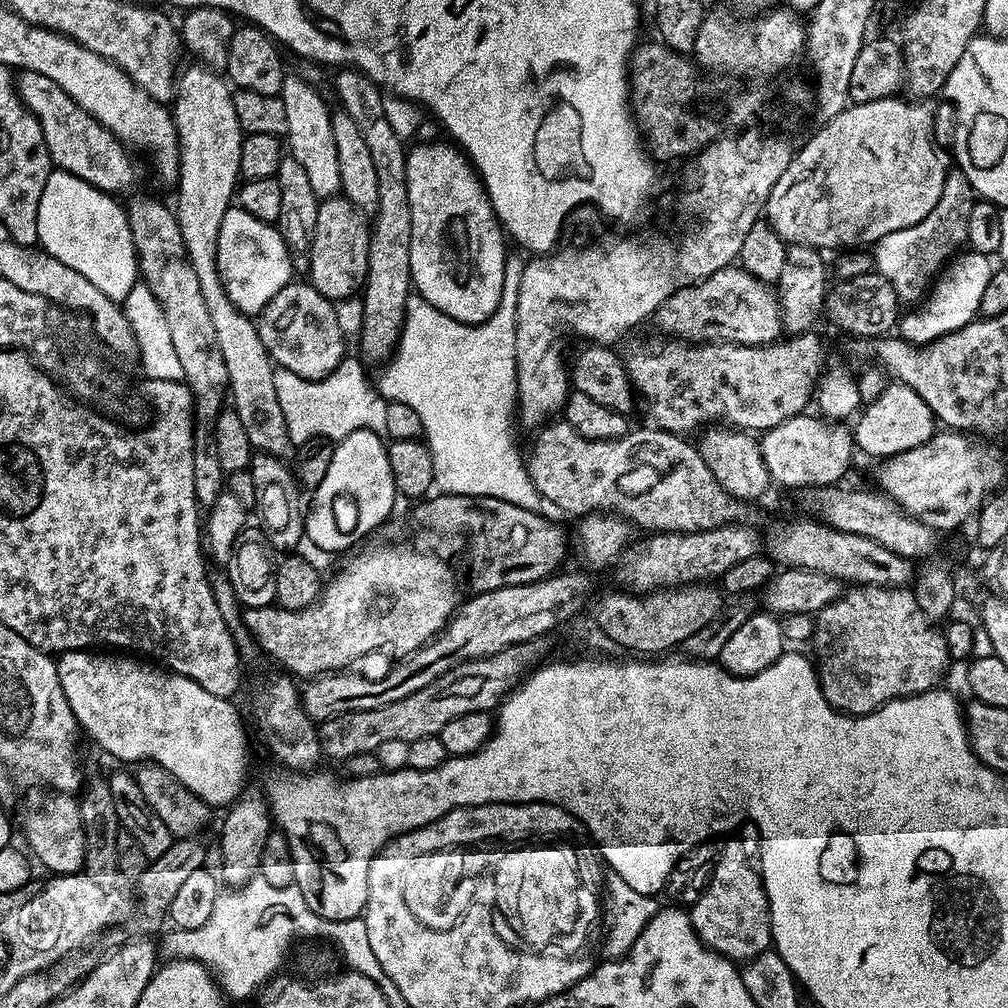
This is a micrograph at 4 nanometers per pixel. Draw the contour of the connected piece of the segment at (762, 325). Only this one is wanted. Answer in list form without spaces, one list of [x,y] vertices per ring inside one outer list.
[[[729,266],[690,284],[677,287],[666,302],[658,306],[654,323],[665,332],[665,337],[685,342],[707,342],[709,344],[741,344],[758,346],[775,344],[785,335],[784,310],[780,306],[777,289],[771,283],[760,281],[741,266]]]

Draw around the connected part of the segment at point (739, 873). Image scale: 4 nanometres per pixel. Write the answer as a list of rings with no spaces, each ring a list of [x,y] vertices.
[[[732,840],[724,848],[720,861],[711,869],[708,883],[696,903],[691,905],[692,928],[711,952],[731,962],[747,962],[773,947],[768,895],[759,871],[748,861],[744,848]]]

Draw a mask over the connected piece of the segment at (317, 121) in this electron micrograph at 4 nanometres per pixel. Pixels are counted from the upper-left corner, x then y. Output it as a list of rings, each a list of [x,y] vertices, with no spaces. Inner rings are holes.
[[[299,74],[285,75],[280,87],[280,101],[286,106],[288,131],[286,144],[290,147],[290,155],[298,158],[298,163],[306,169],[310,186],[314,186],[314,194],[318,198],[335,196],[340,192],[340,171],[338,170],[338,150],[334,146],[334,130],[330,108],[324,105],[324,100],[319,96],[317,85],[309,84]]]

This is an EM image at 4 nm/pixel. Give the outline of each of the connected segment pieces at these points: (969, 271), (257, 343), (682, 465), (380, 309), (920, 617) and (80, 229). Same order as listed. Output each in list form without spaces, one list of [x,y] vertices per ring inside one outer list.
[[[961,251],[954,262],[949,263],[941,271],[927,299],[915,310],[905,311],[901,315],[898,321],[899,335],[910,344],[927,346],[933,340],[938,340],[942,336],[947,336],[949,332],[957,332],[962,326],[971,324],[977,319],[982,294],[986,294],[986,286],[990,283],[994,271],[992,260],[993,257],[987,252]]]
[[[199,62],[193,65],[181,76],[179,73],[174,84],[174,103],[170,108],[176,124],[176,143],[180,145],[180,174],[174,181],[176,221],[182,230],[182,242],[186,242],[194,274],[198,274],[198,286],[202,286],[202,298],[206,298],[206,310],[210,310],[210,318],[218,334],[218,346],[222,346],[231,407],[238,418],[242,418],[246,438],[250,438],[256,452],[288,458],[293,455],[294,445],[288,437],[286,418],[278,402],[278,390],[274,390],[277,369],[266,346],[262,346],[256,320],[249,313],[240,312],[234,302],[230,302],[216,265],[222,218],[226,218],[229,208],[233,207],[241,179],[242,142],[246,133],[240,128],[238,114],[234,114],[233,89],[229,81]]]
[[[548,422],[543,425],[544,429],[536,436],[536,441],[532,444],[532,453],[526,456],[526,465],[529,478],[533,485],[540,493],[545,501],[548,500],[556,508],[561,508],[564,512],[569,512],[575,518],[583,518],[590,512],[607,512],[615,514],[633,525],[636,524],[640,528],[648,528],[649,533],[653,532],[701,532],[702,530],[710,530],[717,528],[723,524],[733,523],[737,519],[736,516],[740,512],[741,505],[737,503],[734,497],[716,481],[710,467],[703,461],[701,449],[694,443],[687,444],[683,435],[674,432],[665,432],[655,426],[647,426],[648,428],[640,428],[629,431],[627,436],[618,438],[617,440],[587,440],[582,434],[578,434],[567,422],[559,422],[560,424],[552,424],[556,422]]]
[[[340,70],[336,76],[336,92],[340,95],[343,111],[358,122],[362,138],[370,149],[374,171],[378,174],[378,202],[374,219],[370,224],[368,238],[368,275],[362,285],[364,296],[364,329],[360,340],[372,356],[387,357],[400,341],[400,331],[404,324],[406,302],[412,288],[410,270],[410,234],[412,233],[412,211],[406,182],[405,141],[396,133],[394,126],[384,113],[385,97],[380,97],[381,89],[359,70]]]
[[[866,584],[849,587],[836,601],[826,605],[820,612],[817,612],[814,616],[814,621],[815,632],[810,640],[812,644],[816,643],[816,656],[814,655],[814,660],[818,665],[820,689],[823,690],[826,702],[830,702],[833,710],[843,712],[845,716],[865,716],[871,712],[877,712],[880,707],[890,703],[892,700],[903,700],[905,696],[918,696],[921,692],[931,692],[939,685],[936,683],[943,678],[944,667],[950,664],[947,635],[941,629],[939,632],[936,629],[939,627],[933,626],[927,617],[924,616],[916,601],[915,591],[908,586],[903,588],[884,588],[883,586]]]
[[[53,171],[42,190],[42,202],[38,202],[38,244],[50,257],[88,278],[108,298],[122,302],[138,283],[138,261],[127,211],[121,205],[119,208],[112,200],[115,199],[109,193],[98,191],[92,184],[74,174]]]

